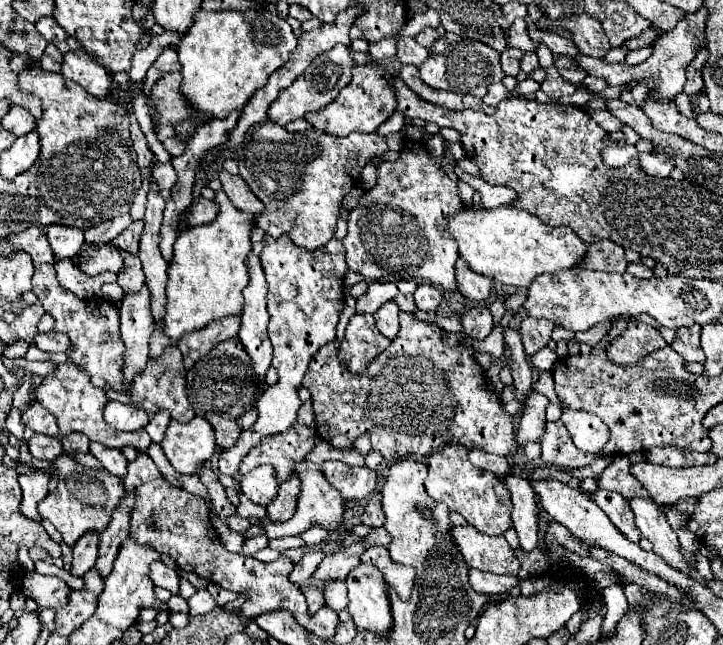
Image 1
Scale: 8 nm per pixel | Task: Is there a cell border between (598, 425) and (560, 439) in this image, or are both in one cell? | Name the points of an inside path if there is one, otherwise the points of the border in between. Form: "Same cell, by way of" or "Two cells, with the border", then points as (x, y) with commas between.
Two cells, with the border (560, 421), (568, 429), (574, 446), (586, 454), (594, 455), (595, 459)

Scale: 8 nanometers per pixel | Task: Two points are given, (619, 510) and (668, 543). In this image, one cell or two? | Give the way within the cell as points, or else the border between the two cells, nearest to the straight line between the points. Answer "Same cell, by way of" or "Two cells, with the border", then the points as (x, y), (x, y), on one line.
Two cells, with the border (628, 500), (628, 504), (630, 505), (630, 508), (632, 509), (632, 512), (635, 516), (636, 526), (640, 529), (641, 537)

